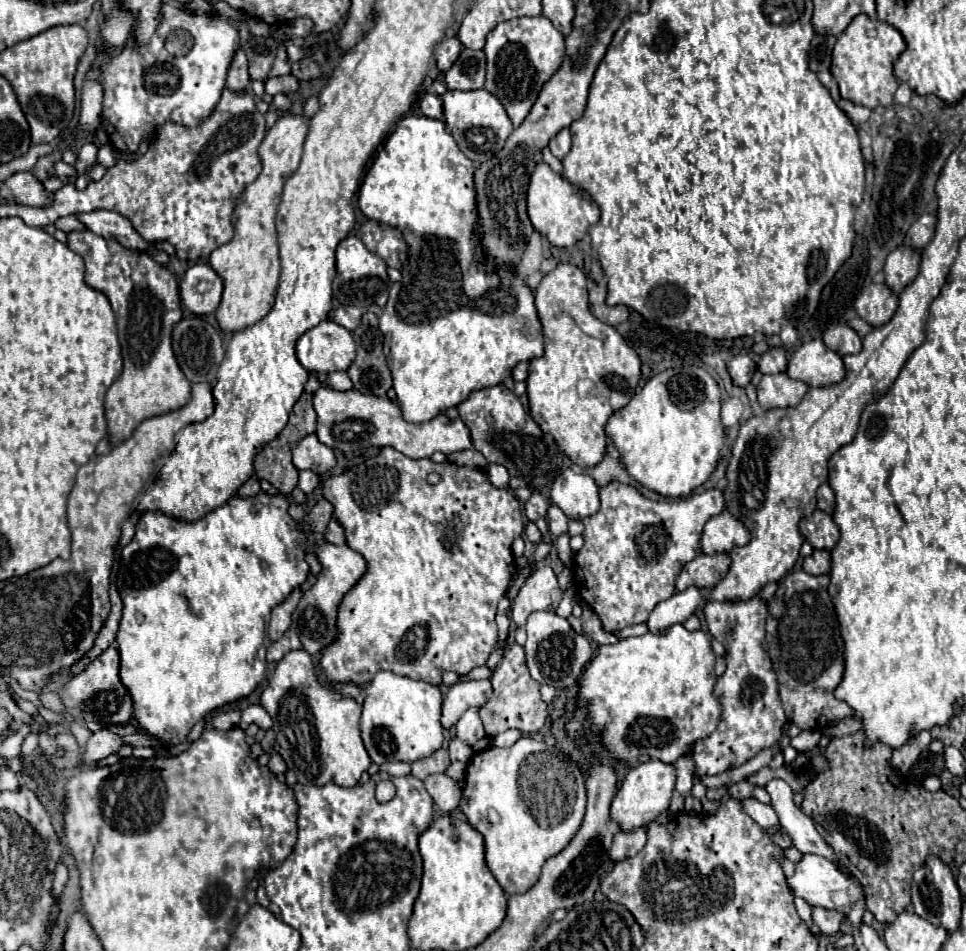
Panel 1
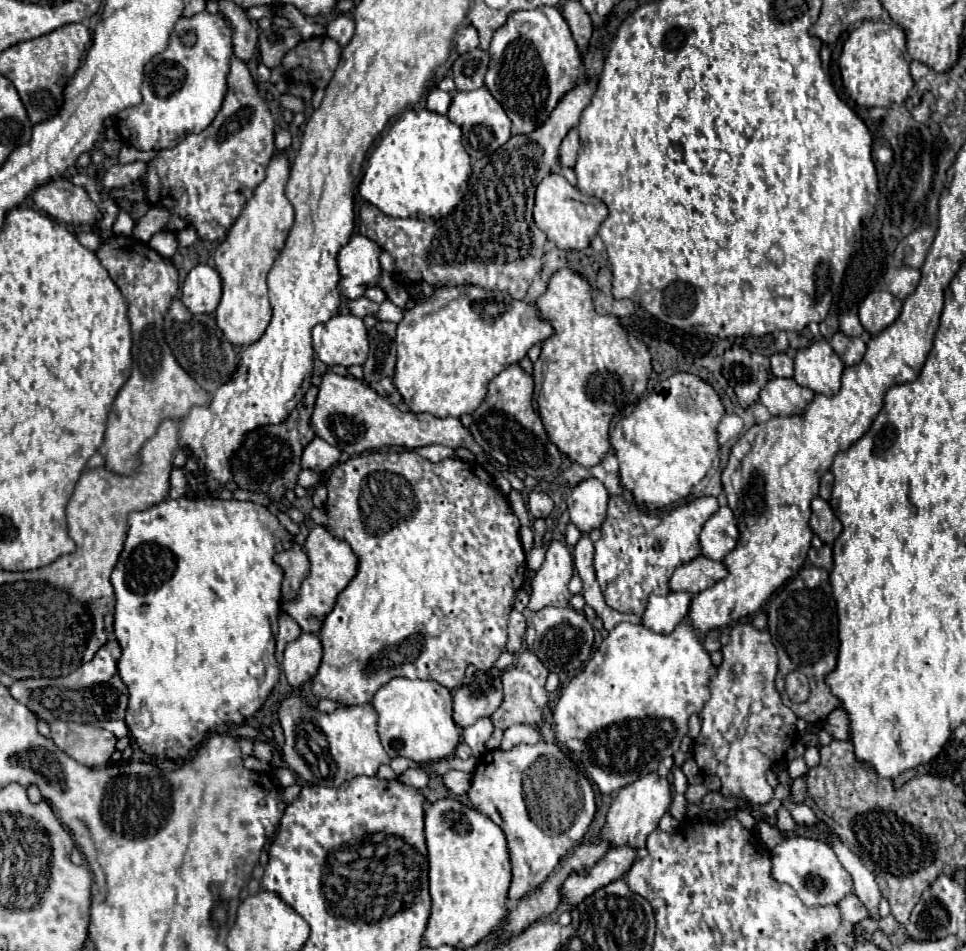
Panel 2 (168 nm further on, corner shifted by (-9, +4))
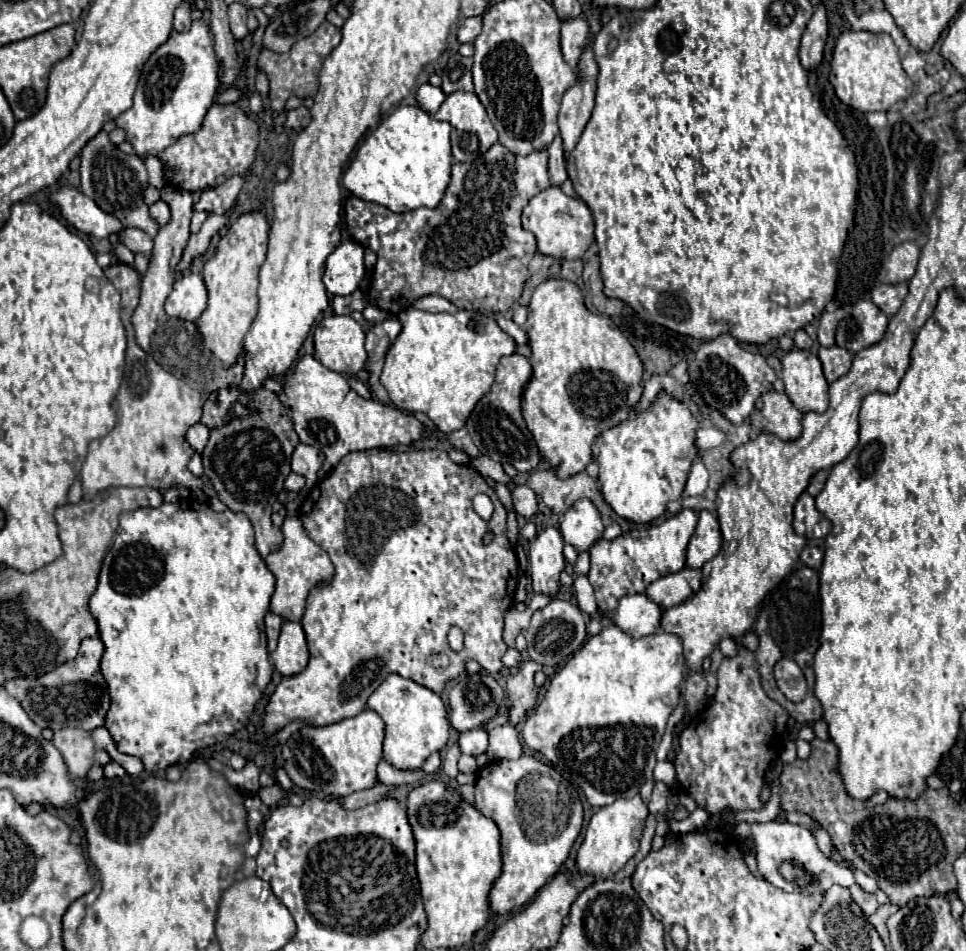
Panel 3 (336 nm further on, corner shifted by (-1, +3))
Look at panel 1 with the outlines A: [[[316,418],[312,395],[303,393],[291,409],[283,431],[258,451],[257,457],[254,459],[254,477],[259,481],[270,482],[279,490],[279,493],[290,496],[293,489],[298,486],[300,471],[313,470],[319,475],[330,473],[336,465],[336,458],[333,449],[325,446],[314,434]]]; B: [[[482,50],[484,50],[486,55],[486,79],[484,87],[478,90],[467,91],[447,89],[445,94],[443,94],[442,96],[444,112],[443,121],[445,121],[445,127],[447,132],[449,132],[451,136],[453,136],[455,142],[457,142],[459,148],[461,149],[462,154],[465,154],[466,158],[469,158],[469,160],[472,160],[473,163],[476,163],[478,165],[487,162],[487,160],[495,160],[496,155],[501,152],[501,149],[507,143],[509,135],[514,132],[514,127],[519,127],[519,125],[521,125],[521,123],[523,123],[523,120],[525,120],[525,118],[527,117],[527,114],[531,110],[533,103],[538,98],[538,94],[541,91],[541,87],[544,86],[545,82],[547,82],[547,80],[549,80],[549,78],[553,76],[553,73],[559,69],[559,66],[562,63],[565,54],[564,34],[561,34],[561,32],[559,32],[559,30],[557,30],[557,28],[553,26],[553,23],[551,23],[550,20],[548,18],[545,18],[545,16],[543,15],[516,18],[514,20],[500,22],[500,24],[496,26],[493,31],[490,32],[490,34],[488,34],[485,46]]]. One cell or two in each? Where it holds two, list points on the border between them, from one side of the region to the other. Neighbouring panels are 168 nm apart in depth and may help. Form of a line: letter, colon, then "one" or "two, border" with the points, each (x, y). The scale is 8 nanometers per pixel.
A: two, border (313, 433), (305, 435), (291, 452), (292, 463), (300, 470)
B: two, border (484, 86), (501, 102), (510, 122), (514, 126)

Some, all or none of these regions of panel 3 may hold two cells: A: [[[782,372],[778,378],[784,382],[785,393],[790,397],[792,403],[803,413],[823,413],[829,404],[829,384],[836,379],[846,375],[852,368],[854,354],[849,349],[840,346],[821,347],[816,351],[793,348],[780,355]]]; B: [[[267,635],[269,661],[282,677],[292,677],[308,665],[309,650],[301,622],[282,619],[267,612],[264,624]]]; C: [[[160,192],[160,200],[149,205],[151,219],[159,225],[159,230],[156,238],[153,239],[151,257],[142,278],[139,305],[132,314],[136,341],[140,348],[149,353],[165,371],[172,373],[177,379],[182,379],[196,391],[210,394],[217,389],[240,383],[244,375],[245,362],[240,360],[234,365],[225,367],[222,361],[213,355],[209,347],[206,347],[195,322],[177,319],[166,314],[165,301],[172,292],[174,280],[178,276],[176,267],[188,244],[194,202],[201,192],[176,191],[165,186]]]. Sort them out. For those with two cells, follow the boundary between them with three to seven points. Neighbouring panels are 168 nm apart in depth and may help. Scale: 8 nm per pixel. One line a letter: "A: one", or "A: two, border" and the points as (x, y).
A: two, border (816, 351), (815, 353), (821, 363), (823, 374), (829, 383)
B: two, border (284, 620), (281, 624), (276, 646), (269, 653)
C: two, border (161, 197), (172, 214), (169, 220), (159, 228)

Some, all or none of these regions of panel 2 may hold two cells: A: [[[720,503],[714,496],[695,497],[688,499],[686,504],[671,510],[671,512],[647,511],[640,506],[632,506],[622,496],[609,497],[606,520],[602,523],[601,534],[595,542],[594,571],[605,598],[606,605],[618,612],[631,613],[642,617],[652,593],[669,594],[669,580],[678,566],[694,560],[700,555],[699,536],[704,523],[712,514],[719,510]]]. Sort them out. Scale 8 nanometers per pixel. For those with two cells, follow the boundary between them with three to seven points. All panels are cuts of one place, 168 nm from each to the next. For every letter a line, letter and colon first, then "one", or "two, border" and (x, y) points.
A: one

